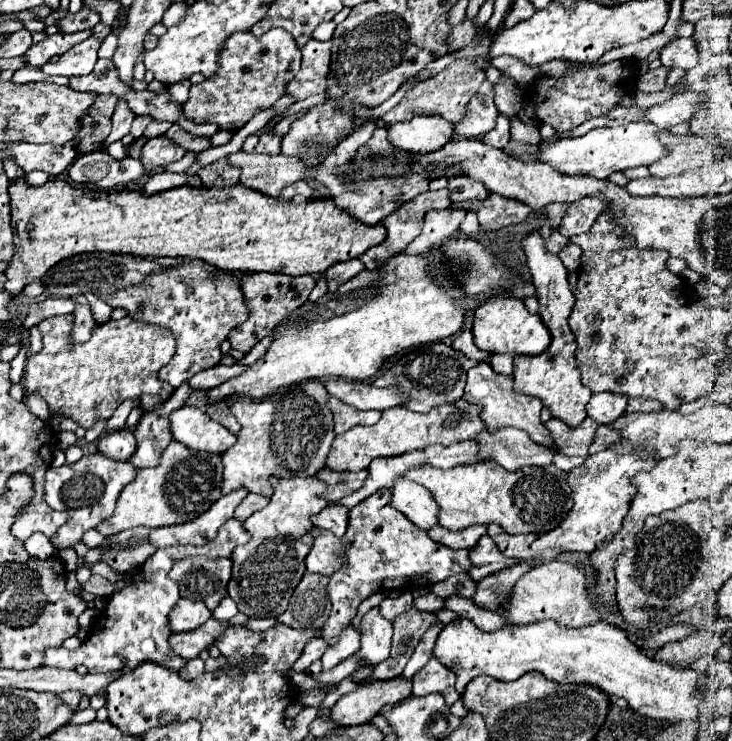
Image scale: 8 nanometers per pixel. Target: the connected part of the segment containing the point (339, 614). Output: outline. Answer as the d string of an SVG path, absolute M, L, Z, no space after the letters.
M388 488L378 490L358 506L350 510L348 530L342 538L346 550L346 562L336 570L326 586L332 602L332 612L322 626L322 638L334 646L340 634L352 624L358 606L364 598L376 592L390 590L410 590L410 588L430 588L454 574L470 572L474 564L470 562L470 550L454 550L428 538L424 530L414 526L404 514L390 506L392 492Z

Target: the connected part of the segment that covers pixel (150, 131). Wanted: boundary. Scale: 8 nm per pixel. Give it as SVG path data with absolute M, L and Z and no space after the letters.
M152 120L150 122L150 126L146 128L146 132L144 132L144 136L146 138L154 138L154 136L162 136L168 128L170 128L172 124L170 122L160 122L160 120Z

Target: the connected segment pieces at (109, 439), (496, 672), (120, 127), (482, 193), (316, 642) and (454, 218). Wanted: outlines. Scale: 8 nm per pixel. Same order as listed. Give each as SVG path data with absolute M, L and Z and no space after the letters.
M128 428L108 432L98 442L98 450L112 460L130 460L136 452L136 438Z
M454 620L440 632L434 656L456 672L456 690L462 694L466 684L476 676L492 676L496 680L518 680L526 672L538 670L556 682L590 684L608 694L624 698L638 714L678 724L684 720L700 722L704 690L700 690L700 674L692 668L674 668L646 656L626 634L608 624L598 622L584 628L560 626L554 620L534 622L526 626L510 626L488 634L468 620Z
M118 98L118 104L116 104L116 110L114 110L114 116L112 116L112 132L110 136L106 138L102 150L106 150L106 146L114 140L120 140L122 136L126 136L130 132L130 126L132 126L132 120L134 120L134 114L132 110L128 108L128 102L124 98Z
M452 176L448 178L448 190L452 202L464 202L464 200L484 200L488 198L488 190L482 182L468 178L468 176Z
M314 638L302 652L300 658L293 664L292 669L296 672L304 672L310 663L320 660L324 650L326 650L326 642L322 638Z
M430 210L424 216L422 222L422 232L416 236L402 254L420 254L428 252L440 244L444 244L448 238L454 236L456 226L464 220L464 210Z

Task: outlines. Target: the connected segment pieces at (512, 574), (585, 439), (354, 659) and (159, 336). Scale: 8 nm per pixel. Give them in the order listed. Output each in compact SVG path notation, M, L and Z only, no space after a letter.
M520 562L520 564L512 566L512 568L504 568L500 572L496 572L496 574L490 574L490 576L482 578L478 582L474 602L480 604L480 606L488 606L490 610L498 610L498 608L508 606L512 590L514 590L514 584L528 570L532 570L532 566L526 564L526 562Z
M550 418L546 428L550 430L552 438L556 440L556 446L566 456L582 456L588 458L588 448L594 442L598 424L592 418L586 418L580 426L570 428L558 418Z
M372 608L360 624L362 630L362 646L356 654L352 654L348 660L340 662L330 672L322 674L324 684L338 684L342 678L350 676L354 670L362 666L376 666L384 662L390 656L392 646L392 624L382 618L382 614Z
M72 314L44 318L38 324L44 348L28 356L26 362L26 392L40 394L52 414L72 418L80 426L92 428L96 420L108 420L124 400L138 400L140 408L148 412L164 404L174 392L172 386L158 378L158 370L170 362L176 350L172 334L164 334L164 330L144 326L142 322L132 322L126 316L116 322L98 324L88 342L70 348L73 321Z

